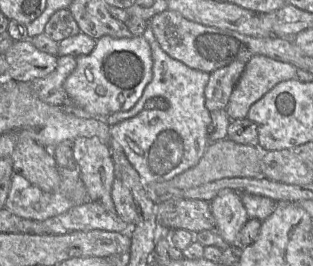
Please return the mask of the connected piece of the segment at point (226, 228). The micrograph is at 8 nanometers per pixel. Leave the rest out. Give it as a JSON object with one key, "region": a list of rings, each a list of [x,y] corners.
{"region":[[[222,190],[210,201],[216,229],[228,245],[238,243],[239,233],[249,220],[241,195],[232,190]]]}

